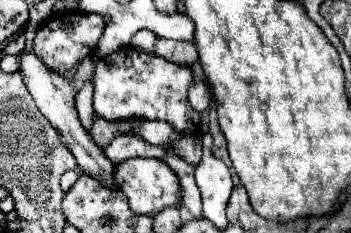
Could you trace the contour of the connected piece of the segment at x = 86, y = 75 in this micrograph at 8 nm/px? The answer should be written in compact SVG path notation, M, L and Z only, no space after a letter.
M22 50L22 52L18 52L18 58L20 58L20 72L22 72L22 76L24 76L24 82L28 84L28 90L30 90L30 94L32 94L32 98L36 100L36 104L38 104L40 112L46 116L46 120L60 132L64 144L68 144L70 152L72 152L74 158L78 160L78 166L80 166L86 174L90 174L90 176L92 176L92 172L94 172L94 176L100 174L100 180L102 180L104 184L108 184L108 188L116 188L116 184L114 184L114 180L112 180L114 164L110 164L110 160L104 156L104 152L92 142L92 138L88 136L88 132L84 130L84 126L82 126L82 122L80 122L80 118L78 118L78 110L76 110L76 94L84 88L86 82L92 80L94 70L96 70L94 60L92 60L92 58L84 58L82 64L80 64L78 70L76 70L74 80L68 80L68 78L64 78L64 76L54 74L52 70L48 70L46 64L34 54L34 50L30 50L30 52Z

